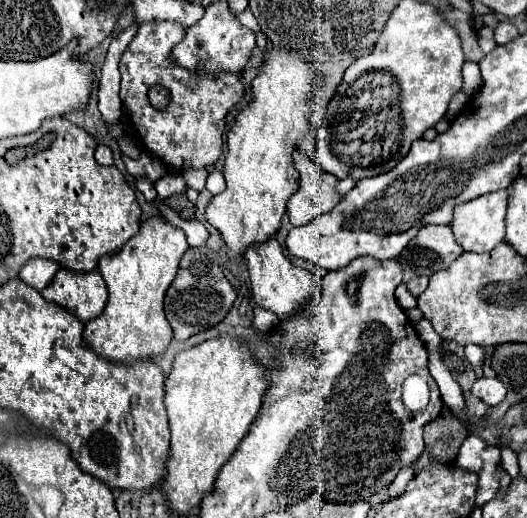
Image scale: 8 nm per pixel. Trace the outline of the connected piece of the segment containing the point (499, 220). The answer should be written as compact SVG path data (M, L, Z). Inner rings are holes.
M502 190L502 192L484 194L482 198L474 198L462 206L456 206L454 208L454 222L450 222L450 228L454 230L456 242L466 252L488 252L488 250L492 250L504 238L506 202L508 202L508 194L506 194L506 190Z

